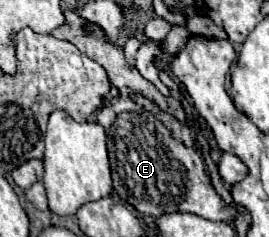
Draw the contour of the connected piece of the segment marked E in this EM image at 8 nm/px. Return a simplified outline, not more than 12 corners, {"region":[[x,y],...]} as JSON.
{"region":[[132,99],[98,111],[136,211],[228,221],[202,155]]}

